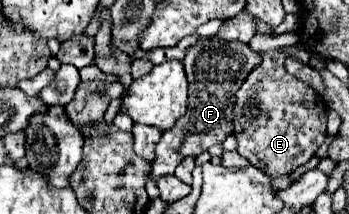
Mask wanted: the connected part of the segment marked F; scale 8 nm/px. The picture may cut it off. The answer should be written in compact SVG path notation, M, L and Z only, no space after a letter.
M198 40L186 50L184 70L190 82L188 90L188 110L178 122L166 130L156 146L156 160L152 162L150 176L158 180L160 176L174 174L174 168L186 158L196 158L214 144L224 142L234 132L234 106L236 92L240 90L246 76L262 62L260 52L248 48L246 42L220 42L220 40Z

